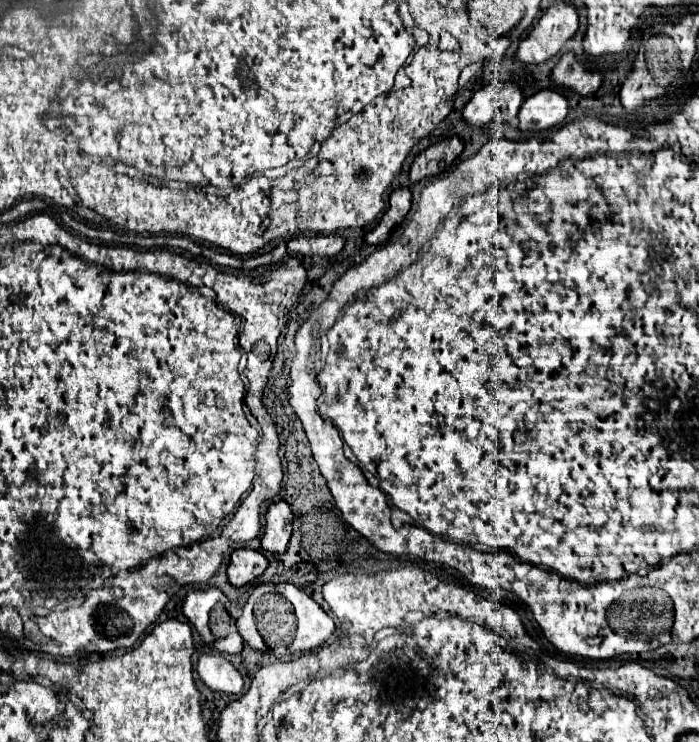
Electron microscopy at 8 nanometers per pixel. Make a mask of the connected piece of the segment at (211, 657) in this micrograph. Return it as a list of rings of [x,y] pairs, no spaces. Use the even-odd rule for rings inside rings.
[[[221,653],[201,655],[197,663],[197,675],[211,691],[229,695],[239,695],[243,691],[241,673]]]

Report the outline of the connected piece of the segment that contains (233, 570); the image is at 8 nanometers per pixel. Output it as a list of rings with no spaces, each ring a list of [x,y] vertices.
[[[237,549],[231,555],[227,567],[227,579],[233,587],[243,587],[259,577],[267,567],[267,559],[263,553],[253,549]]]

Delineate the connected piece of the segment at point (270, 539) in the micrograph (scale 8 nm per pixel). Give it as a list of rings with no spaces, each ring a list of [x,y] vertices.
[[[277,501],[265,513],[265,533],[261,537],[261,549],[269,553],[285,553],[291,537],[293,515],[285,501]]]

